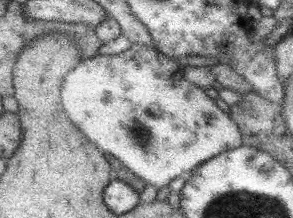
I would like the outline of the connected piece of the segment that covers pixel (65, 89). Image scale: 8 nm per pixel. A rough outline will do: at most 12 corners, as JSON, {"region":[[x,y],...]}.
{"region":[[155,46],[80,61],[64,113],[145,184],[243,145]]}

